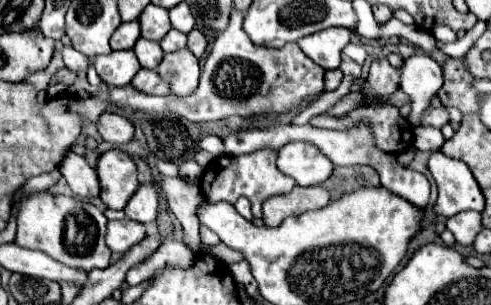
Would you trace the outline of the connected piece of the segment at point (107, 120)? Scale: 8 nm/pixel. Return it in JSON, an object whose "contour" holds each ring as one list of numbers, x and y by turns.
{"contour":[[111,112,101,114,97,128,103,140,113,142,113,144,125,144,133,138,133,124,119,114,111,114]]}

